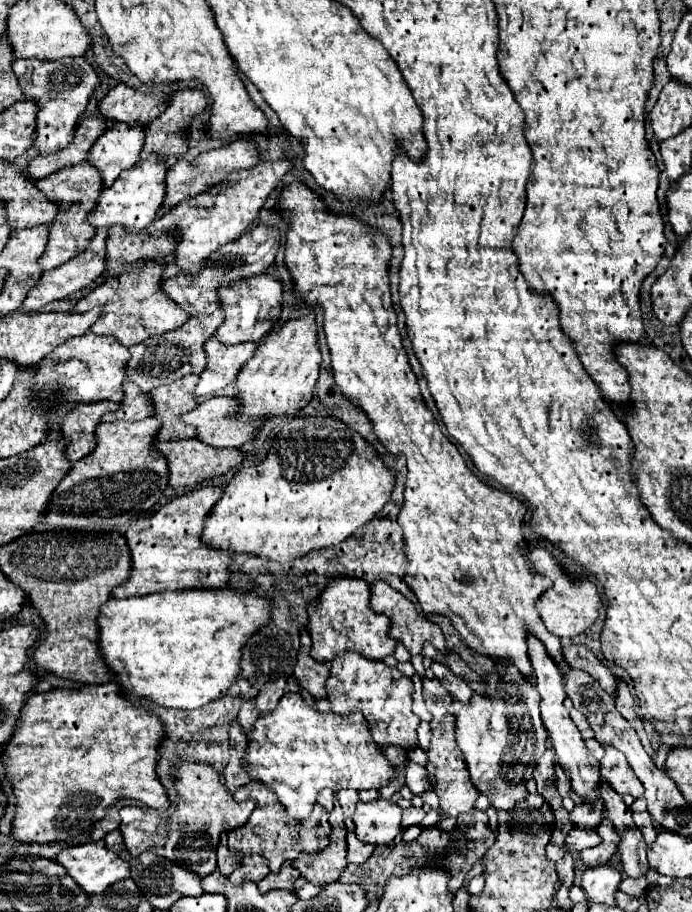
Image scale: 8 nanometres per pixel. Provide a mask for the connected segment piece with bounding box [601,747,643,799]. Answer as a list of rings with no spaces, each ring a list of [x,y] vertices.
[[[605,747],[605,757],[601,761],[601,775],[619,795],[633,795],[635,799],[643,797],[641,781],[635,777],[633,769],[627,765],[627,759],[617,749]]]

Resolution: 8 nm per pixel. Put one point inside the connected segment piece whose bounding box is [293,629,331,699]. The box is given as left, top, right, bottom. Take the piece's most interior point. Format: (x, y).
(311, 675)

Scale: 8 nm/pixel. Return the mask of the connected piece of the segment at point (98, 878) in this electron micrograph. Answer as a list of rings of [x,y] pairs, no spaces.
[[[99,841],[61,849],[55,855],[55,861],[63,865],[73,881],[77,881],[87,893],[103,893],[109,885],[131,875],[127,861],[119,859],[117,853],[109,851]]]

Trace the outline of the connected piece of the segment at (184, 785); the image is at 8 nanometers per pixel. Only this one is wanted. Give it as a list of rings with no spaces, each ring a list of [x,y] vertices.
[[[183,761],[177,769],[177,777],[179,807],[173,813],[165,817],[148,817],[141,808],[126,806],[119,811],[119,830],[131,855],[139,857],[145,851],[153,851],[183,867],[197,867],[197,873],[205,877],[217,869],[215,851],[219,845],[219,835],[245,825],[247,817],[255,809],[255,801],[249,799],[245,803],[235,803],[215,769],[207,763]]]

